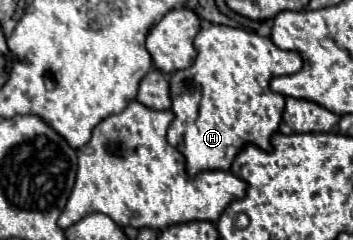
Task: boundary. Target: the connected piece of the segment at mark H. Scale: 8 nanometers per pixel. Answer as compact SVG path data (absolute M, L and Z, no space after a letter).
M206 25L194 39L198 51L196 61L182 71L174 71L170 77L172 113L176 115L168 129L168 143L186 157L188 175L196 175L206 169L228 171L234 157L246 145L256 145L262 151L272 151L272 135L278 131L282 121L286 97L270 89L270 81L280 75L292 75L302 69L302 55L298 51L284 51L272 43L270 37L262 37L244 29L226 25Z

